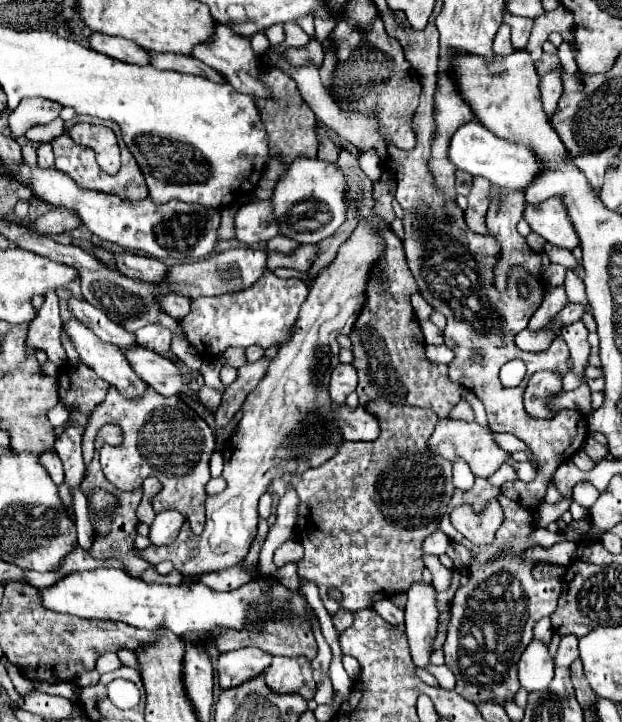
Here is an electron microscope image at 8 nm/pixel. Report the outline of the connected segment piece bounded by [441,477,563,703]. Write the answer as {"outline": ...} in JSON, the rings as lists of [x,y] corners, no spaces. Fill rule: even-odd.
{"outline":[[[476,477],[471,491],[455,489],[455,495],[441,523],[441,531],[453,541],[461,541],[471,551],[471,555],[475,555],[469,565],[469,581],[467,585],[457,589],[451,603],[451,619],[447,625],[447,639],[443,645],[445,665],[457,677],[455,691],[467,701],[479,703],[483,699],[493,699],[497,703],[503,703],[505,699],[513,699],[515,691],[519,689],[517,681],[519,655],[533,639],[535,623],[541,621],[543,617],[549,617],[557,609],[563,577],[549,577],[543,581],[537,581],[533,577],[535,563],[523,561],[523,553],[533,545],[537,547],[537,543],[529,537],[535,531],[533,513],[523,509],[513,499],[507,499],[500,493],[500,489],[491,485],[487,479]],[[494,497],[497,497],[501,503],[505,521],[491,547],[487,549],[475,547],[471,545],[471,541],[463,539],[459,531],[453,529],[449,514],[455,509],[455,505],[464,503],[471,504],[475,512],[481,513],[488,499]],[[491,555],[503,555],[503,557],[491,559]],[[475,635],[483,637],[475,639]]]}

